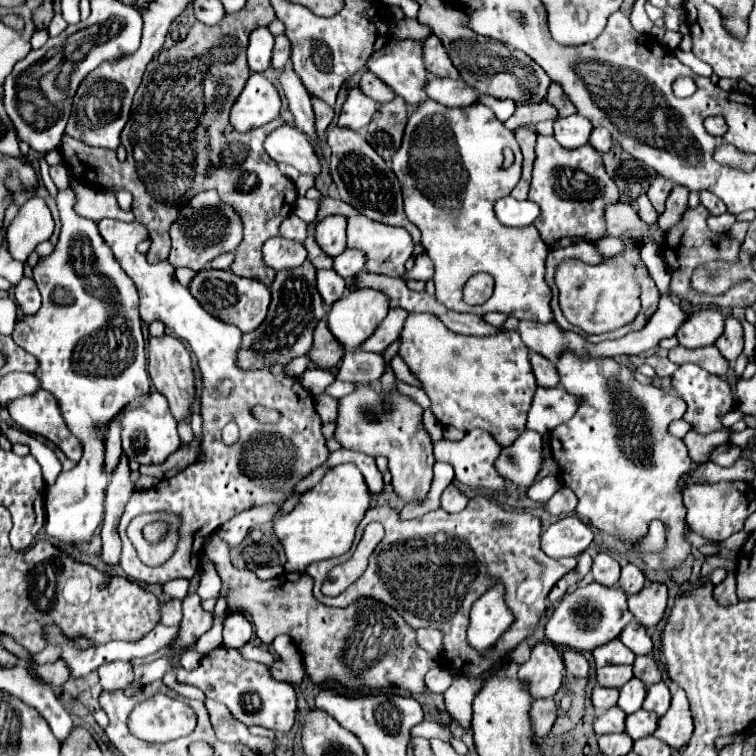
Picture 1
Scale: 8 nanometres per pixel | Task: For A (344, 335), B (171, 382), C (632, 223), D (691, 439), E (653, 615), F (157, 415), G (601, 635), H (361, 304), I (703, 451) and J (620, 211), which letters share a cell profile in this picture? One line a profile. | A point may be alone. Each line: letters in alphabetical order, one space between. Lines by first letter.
A H
B
C J
D I
E
F
G

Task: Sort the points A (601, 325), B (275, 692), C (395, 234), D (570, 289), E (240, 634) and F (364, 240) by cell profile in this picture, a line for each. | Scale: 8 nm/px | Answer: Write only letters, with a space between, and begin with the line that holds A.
A D
B
C F
E

